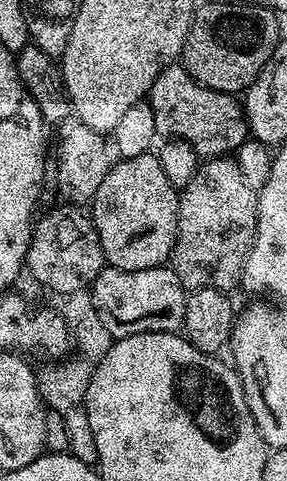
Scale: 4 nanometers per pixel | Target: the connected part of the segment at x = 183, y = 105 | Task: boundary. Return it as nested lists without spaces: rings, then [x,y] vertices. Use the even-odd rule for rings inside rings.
[[[171,65],[164,68],[160,77],[152,85],[148,102],[152,109],[152,118],[156,120],[158,135],[171,139],[183,139],[200,157],[206,159],[216,159],[229,156],[237,152],[238,147],[248,138],[248,128],[246,125],[246,113],[241,102],[238,103],[233,94],[229,91],[217,91],[208,89],[196,83],[185,67],[181,65]]]

